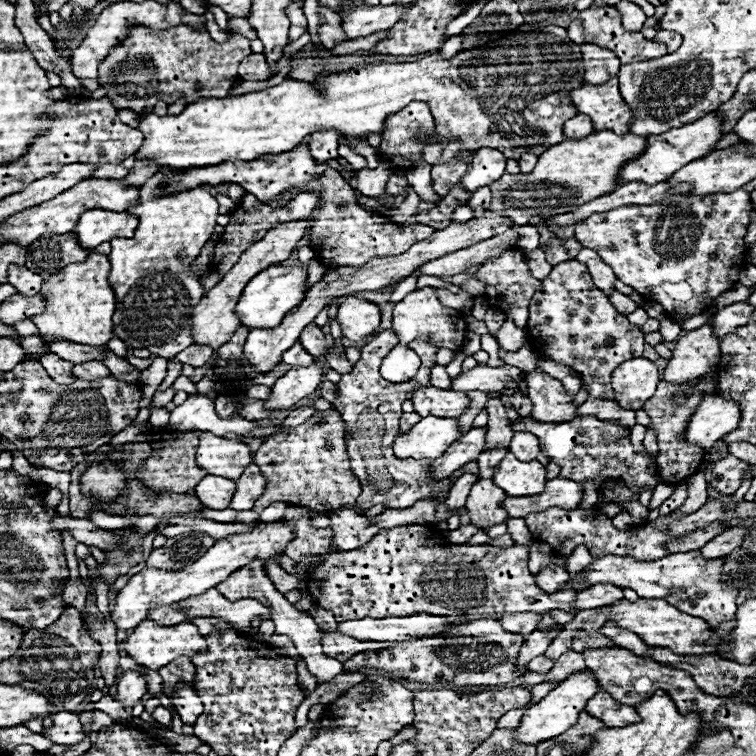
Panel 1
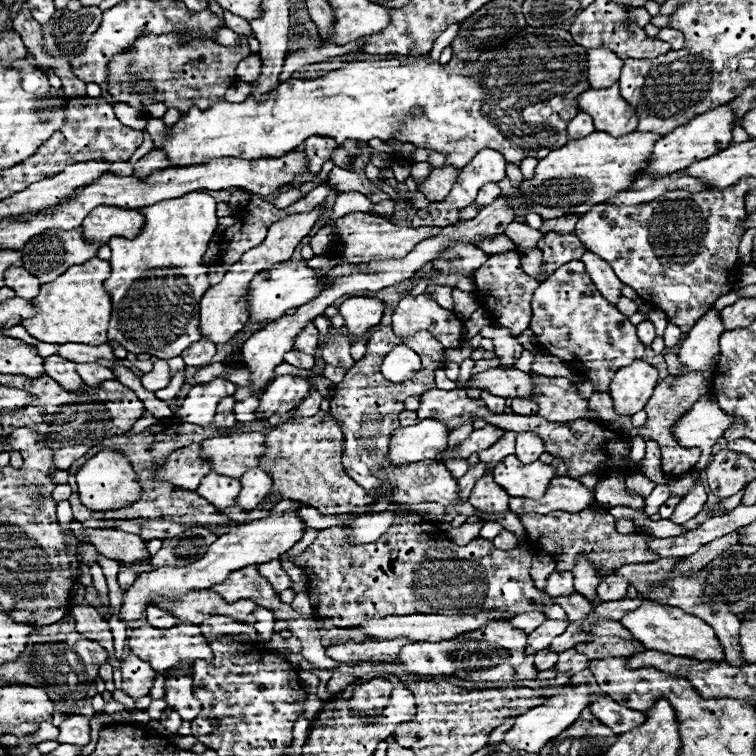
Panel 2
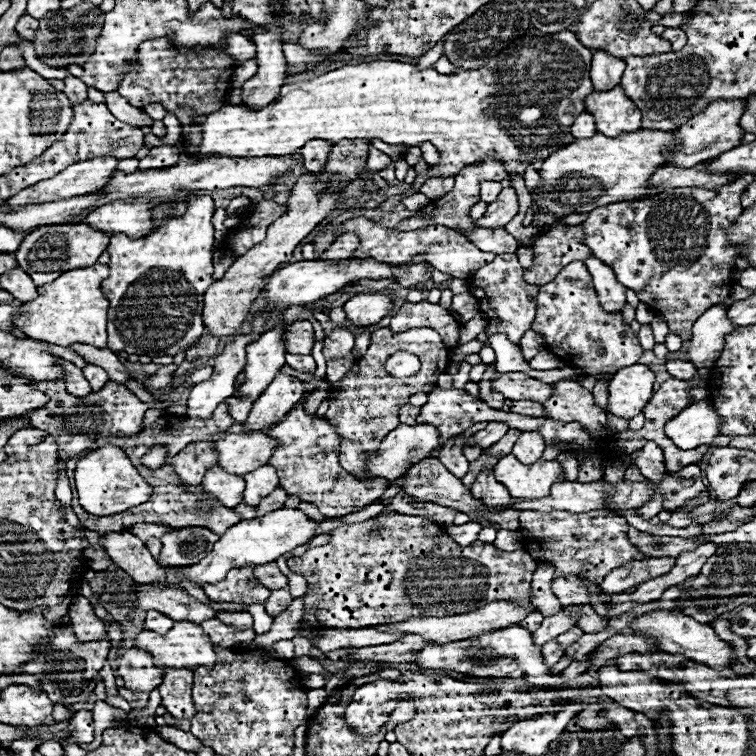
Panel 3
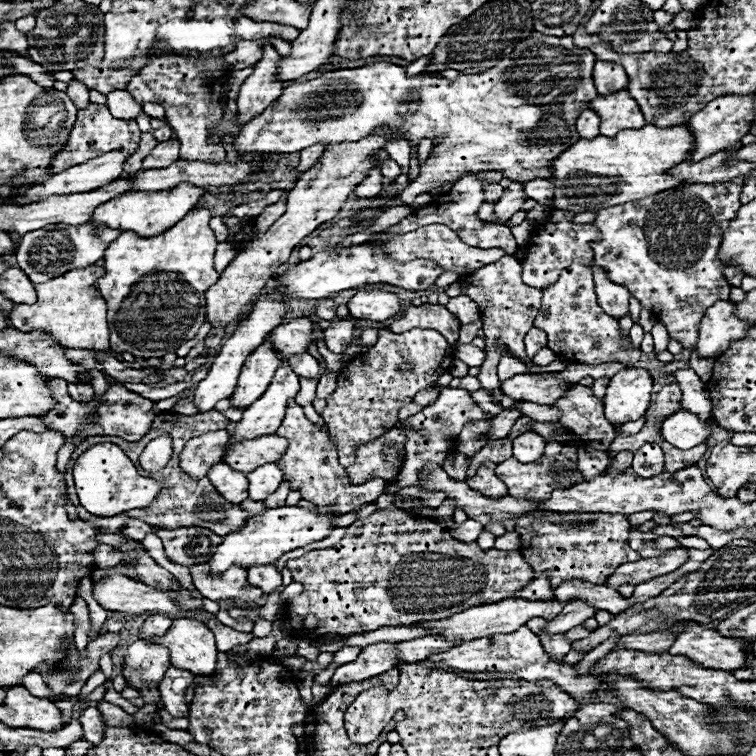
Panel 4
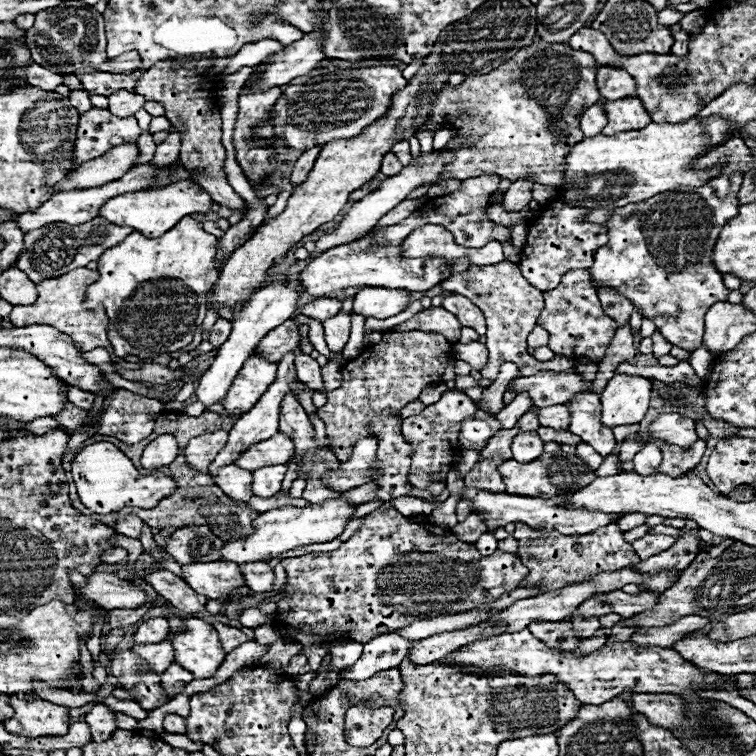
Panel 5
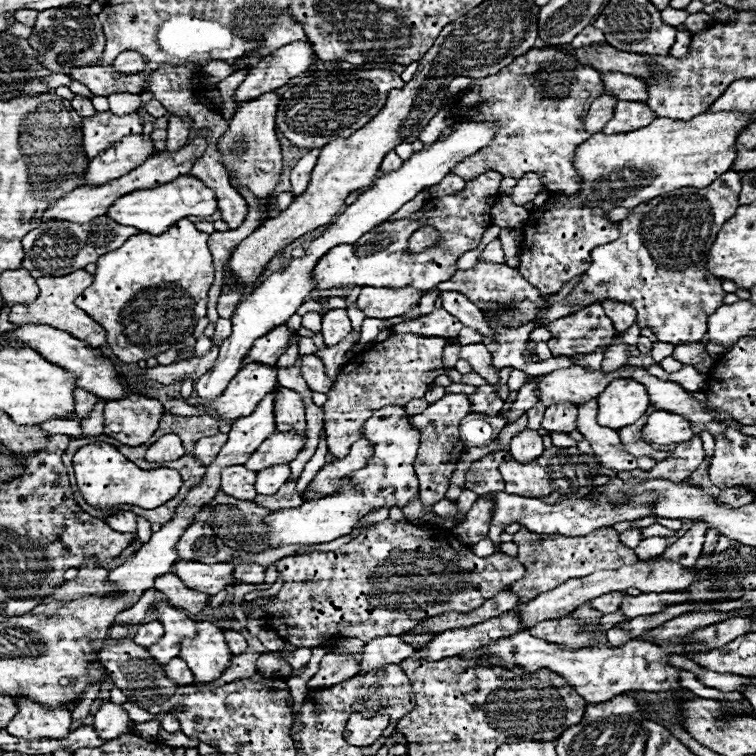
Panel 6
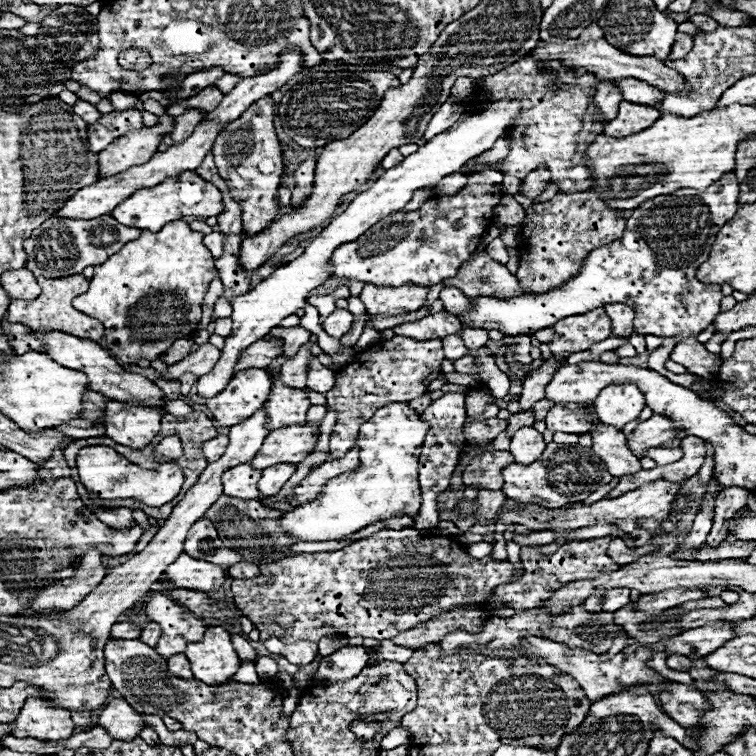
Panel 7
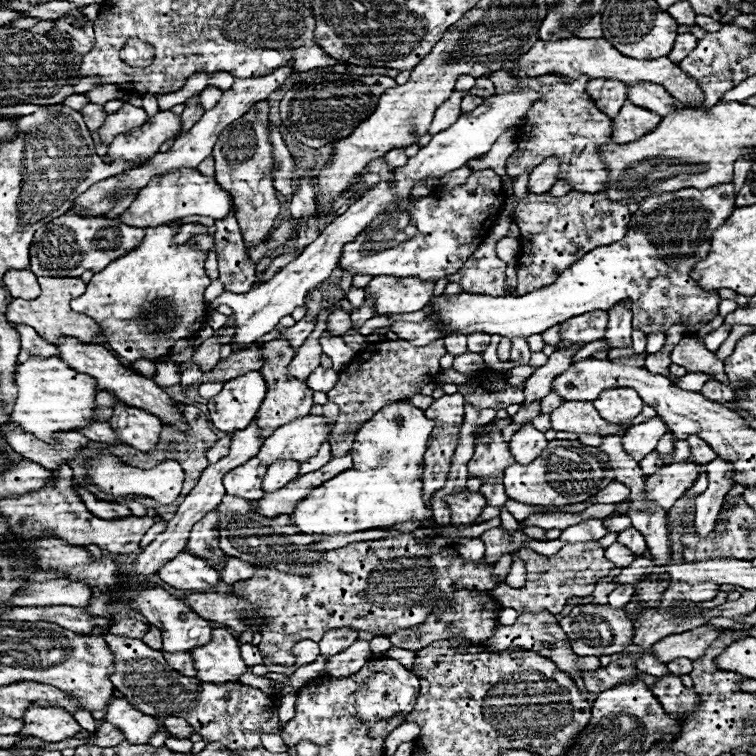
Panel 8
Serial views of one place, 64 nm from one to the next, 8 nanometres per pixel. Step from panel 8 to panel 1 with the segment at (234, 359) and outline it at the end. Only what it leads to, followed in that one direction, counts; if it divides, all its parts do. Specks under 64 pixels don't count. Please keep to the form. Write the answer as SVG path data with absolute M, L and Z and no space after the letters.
M314 322L304 328L304 332L302 332L302 336L300 336L298 342L300 342L302 348L304 348L308 354L312 354L312 356L324 356L324 354L326 354L326 348L328 348L324 332L322 332Z

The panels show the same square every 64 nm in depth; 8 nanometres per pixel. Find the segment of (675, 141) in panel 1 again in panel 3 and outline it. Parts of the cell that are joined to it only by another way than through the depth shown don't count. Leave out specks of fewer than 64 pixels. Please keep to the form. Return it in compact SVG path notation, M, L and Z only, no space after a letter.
M716 100L704 112L690 118L682 128L676 130L682 144L670 152L670 162L666 166L692 168L704 160L712 160L720 156L730 148L736 148L738 142L742 142L742 134L744 134L744 130L740 128L740 118L744 110L746 110L744 100Z

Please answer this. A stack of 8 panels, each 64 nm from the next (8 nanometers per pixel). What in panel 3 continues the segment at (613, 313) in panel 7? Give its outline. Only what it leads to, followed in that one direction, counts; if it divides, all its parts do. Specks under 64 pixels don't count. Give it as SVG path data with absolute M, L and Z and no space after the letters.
M594 256L584 262L594 278L594 288L598 292L598 300L606 312L622 312L626 304L626 288L614 280L614 272L610 266L602 264Z

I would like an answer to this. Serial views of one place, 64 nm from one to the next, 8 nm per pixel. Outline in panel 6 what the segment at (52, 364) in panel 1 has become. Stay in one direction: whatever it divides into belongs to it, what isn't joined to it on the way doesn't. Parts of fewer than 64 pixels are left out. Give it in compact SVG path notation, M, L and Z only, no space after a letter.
M78 388L74 392L74 398L76 398L76 414L78 414L78 418L88 418L92 408L94 408L94 404L100 400L96 394L86 392L82 388Z

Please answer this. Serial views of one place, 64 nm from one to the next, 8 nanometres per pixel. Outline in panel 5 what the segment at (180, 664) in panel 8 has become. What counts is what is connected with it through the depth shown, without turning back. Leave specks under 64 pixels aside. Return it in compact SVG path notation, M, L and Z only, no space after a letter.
M172 662L166 672L162 674L162 686L168 690L168 696L174 698L176 694L180 694L184 690L186 684L190 684L194 680L194 676L190 672L186 672L178 662Z

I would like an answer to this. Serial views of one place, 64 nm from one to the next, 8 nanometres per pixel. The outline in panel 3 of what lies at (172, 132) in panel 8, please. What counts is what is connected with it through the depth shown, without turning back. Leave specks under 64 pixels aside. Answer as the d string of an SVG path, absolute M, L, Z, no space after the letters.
M98 156L72 164L58 176L24 188L22 192L18 192L18 196L12 196L6 206L44 204L48 200L66 200L66 196L78 196L82 192L100 190L114 176L118 162L120 160L114 156Z

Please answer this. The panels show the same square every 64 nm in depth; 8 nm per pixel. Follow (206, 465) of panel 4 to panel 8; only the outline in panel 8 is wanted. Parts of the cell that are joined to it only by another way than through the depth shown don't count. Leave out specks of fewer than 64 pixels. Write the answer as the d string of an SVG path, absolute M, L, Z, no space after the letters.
M228 434L228 436L224 436L224 438L220 438L210 450L208 450L208 460L210 462L214 462L214 460L220 460L220 458L224 458L228 452L230 452L230 440L232 440L232 436Z

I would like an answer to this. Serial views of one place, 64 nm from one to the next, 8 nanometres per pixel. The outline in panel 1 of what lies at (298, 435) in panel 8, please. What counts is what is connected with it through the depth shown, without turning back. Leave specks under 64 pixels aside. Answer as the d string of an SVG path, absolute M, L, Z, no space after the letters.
M206 432L200 438L200 446L196 450L198 466L206 468L208 474L226 476L230 480L238 480L248 464L252 464L252 450L242 440L228 440L222 436L214 436Z

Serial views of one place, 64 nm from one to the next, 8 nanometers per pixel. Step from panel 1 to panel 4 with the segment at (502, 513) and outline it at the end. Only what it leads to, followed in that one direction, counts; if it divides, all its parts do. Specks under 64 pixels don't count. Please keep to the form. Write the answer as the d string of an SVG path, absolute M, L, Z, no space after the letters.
M496 462L482 464L476 470L476 474L468 480L468 486L476 488L484 496L506 496L506 484L502 484L502 480L496 476L494 468L496 468Z

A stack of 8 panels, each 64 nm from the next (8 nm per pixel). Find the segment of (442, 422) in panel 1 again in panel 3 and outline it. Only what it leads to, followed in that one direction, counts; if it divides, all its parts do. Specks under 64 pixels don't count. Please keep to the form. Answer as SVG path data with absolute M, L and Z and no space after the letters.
M430 424L394 428L378 446L378 450L366 456L364 474L374 478L396 480L404 474L408 464L416 464L438 446L438 430Z

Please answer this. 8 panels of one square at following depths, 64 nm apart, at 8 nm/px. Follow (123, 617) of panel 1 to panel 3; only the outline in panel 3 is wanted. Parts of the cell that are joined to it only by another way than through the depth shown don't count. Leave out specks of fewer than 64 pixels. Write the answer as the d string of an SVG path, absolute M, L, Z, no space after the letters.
M278 508L278 510L272 510L264 516L258 516L258 518L252 518L252 520L242 520L234 528L228 528L220 536L220 540L214 544L212 552L204 560L200 560L198 564L186 566L182 570L182 574L166 570L166 586L176 586L178 588L178 582L180 582L182 576L190 578L196 584L202 584L202 582L214 584L214 582L222 580L222 576L226 576L226 572L230 568L248 568L248 566L252 568L252 566L274 562L280 556L284 556L286 552L294 550L296 546L308 544L316 534L318 534L318 524L314 520L310 520L298 508Z

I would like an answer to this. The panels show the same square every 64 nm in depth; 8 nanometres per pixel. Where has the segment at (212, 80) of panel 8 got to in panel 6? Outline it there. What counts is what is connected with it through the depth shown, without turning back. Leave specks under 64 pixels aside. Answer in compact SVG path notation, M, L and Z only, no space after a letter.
M238 70L238 72L230 74L228 78L224 78L222 82L218 82L218 90L220 90L222 102L224 102L224 118L228 122L232 120L232 114L234 114L234 88L238 88L238 84L242 84L246 74L248 74L248 70Z

